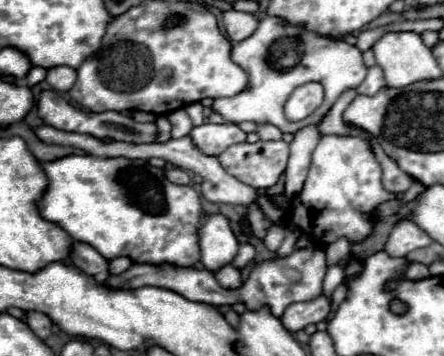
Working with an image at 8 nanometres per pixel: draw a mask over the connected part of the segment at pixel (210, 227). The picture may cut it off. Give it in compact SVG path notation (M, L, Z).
M205 215L199 229L199 247L201 263L211 273L217 273L221 267L229 265L239 251L239 243L223 215Z

